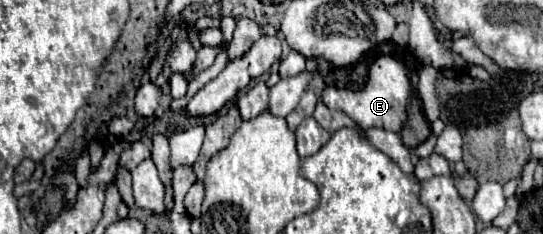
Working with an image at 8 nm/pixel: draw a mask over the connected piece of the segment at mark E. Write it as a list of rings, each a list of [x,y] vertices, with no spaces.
[[[380,56],[370,66],[370,80],[366,82],[366,88],[352,92],[352,90],[338,90],[338,88],[326,88],[322,94],[322,102],[330,110],[342,110],[346,112],[360,130],[368,128],[384,128],[390,132],[400,132],[402,124],[406,122],[406,106],[410,96],[410,80],[406,76],[406,66],[392,56]]]

